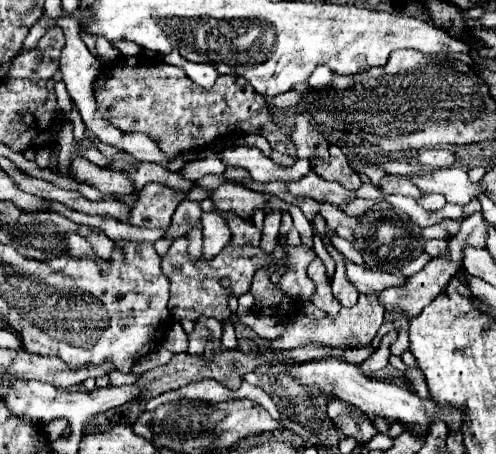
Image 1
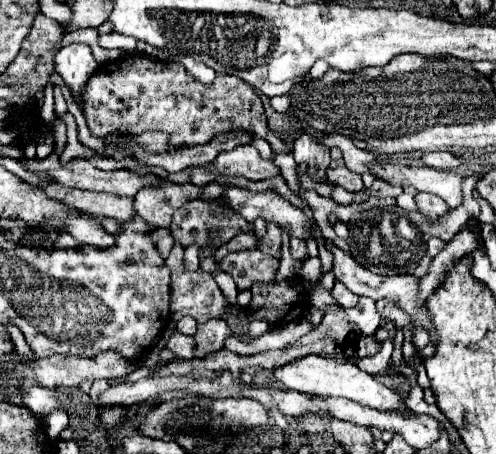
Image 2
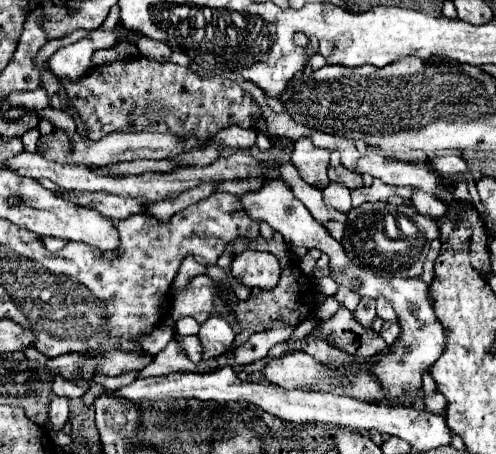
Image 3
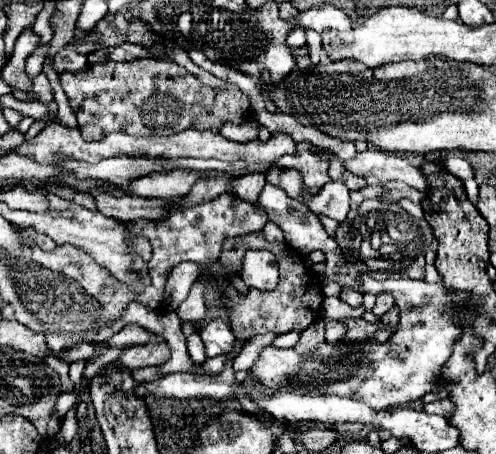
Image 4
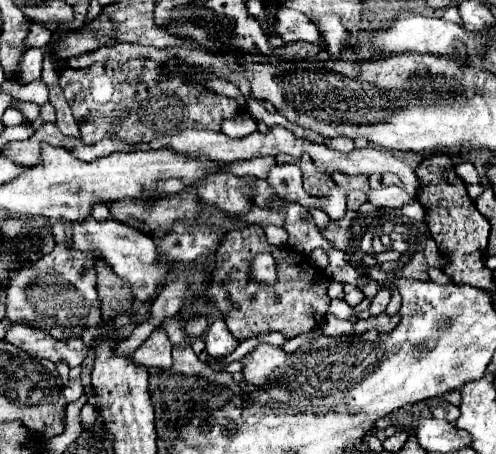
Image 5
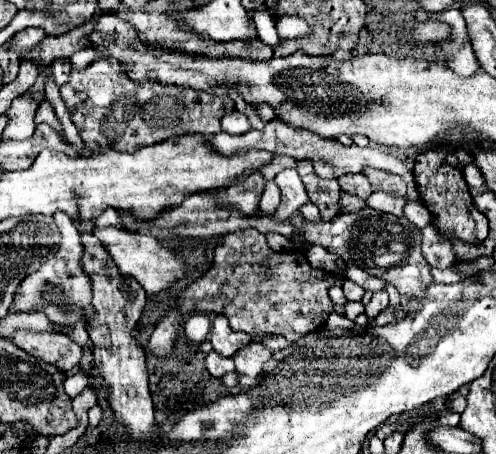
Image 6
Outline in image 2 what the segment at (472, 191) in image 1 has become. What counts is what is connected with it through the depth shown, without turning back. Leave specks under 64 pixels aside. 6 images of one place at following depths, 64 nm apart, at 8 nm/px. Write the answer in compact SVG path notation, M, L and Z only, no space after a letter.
M388 162L374 164L372 168L376 178L392 184L410 184L420 192L438 194L450 208L458 208L462 204L464 176L456 170L436 170L426 166L402 166Z

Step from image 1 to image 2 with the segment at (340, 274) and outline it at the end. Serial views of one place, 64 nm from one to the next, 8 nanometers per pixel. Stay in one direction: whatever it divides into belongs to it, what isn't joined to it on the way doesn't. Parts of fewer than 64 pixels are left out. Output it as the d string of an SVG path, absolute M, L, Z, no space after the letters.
M338 280L334 282L334 288L332 288L332 296L334 300L342 306L342 308L352 308L358 304L358 296L354 292L350 292L344 284L340 284Z

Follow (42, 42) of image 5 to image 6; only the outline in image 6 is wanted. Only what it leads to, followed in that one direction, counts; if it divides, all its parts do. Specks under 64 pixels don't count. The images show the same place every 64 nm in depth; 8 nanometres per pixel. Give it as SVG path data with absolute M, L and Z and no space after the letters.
M26 28L26 30L18 32L12 46L14 46L14 50L22 52L22 50L36 48L36 44L40 44L44 38L46 38L46 32L42 28Z

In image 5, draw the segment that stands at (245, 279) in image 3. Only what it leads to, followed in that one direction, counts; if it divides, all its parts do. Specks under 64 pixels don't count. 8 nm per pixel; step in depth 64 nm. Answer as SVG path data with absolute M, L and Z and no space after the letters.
M262 252L260 256L254 256L248 276L252 282L260 282L268 286L276 284L276 260L272 258L272 254Z

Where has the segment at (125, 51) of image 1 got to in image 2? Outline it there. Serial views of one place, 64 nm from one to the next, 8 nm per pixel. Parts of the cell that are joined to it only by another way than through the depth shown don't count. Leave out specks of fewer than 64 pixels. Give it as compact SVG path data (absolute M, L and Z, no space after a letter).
M108 33L100 35L98 38L99 43L104 44L108 41L109 47L125 49L128 54L133 54L136 52L137 40L130 36L124 36L116 33Z

